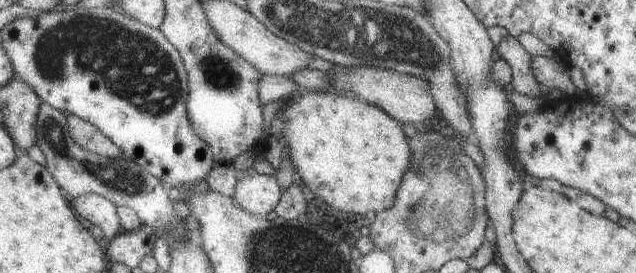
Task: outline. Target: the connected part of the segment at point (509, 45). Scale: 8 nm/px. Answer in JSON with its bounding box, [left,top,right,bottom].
[495,36,540,97]

